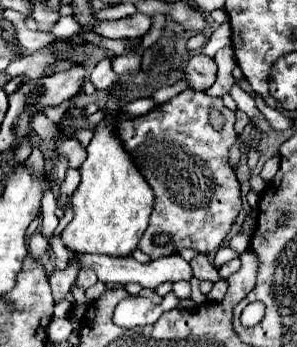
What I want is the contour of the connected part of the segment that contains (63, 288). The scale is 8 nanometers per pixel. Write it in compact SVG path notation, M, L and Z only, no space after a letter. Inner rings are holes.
M70 265L63 272L57 272L57 269L49 275L49 285L55 302L65 299L70 292L71 285L76 280L79 267Z

